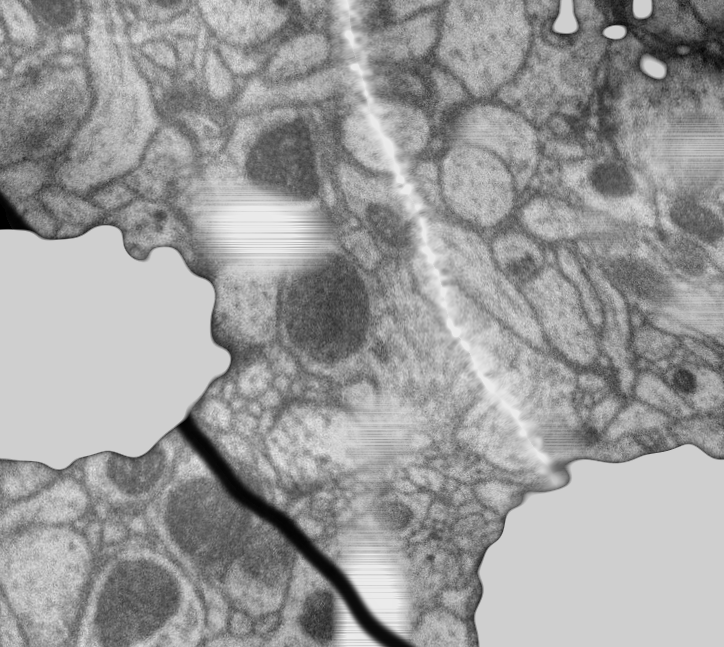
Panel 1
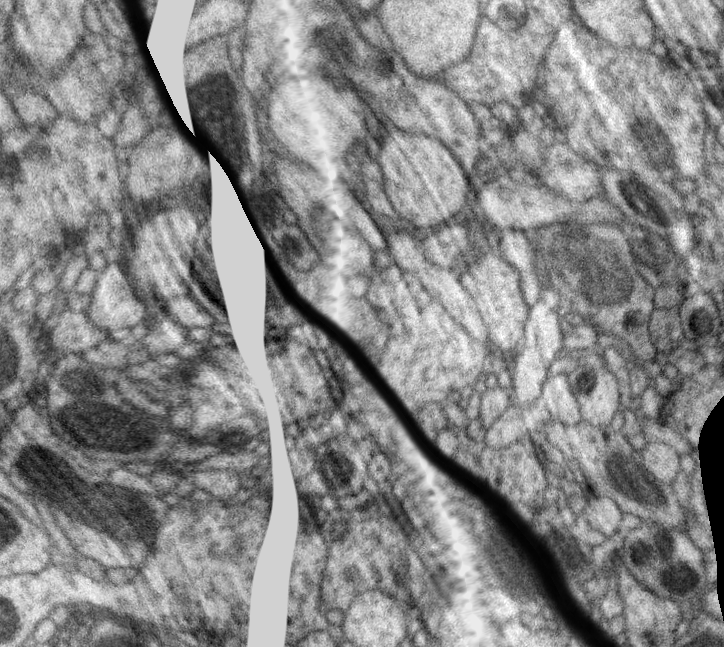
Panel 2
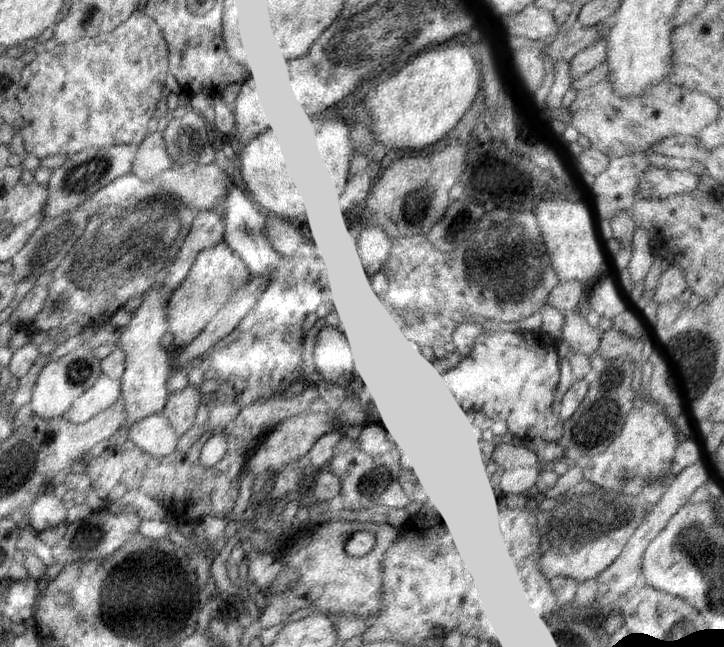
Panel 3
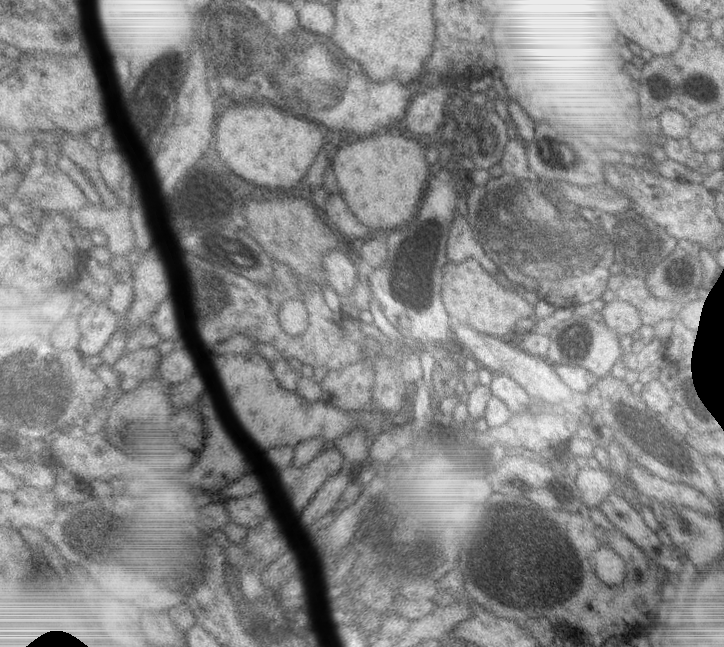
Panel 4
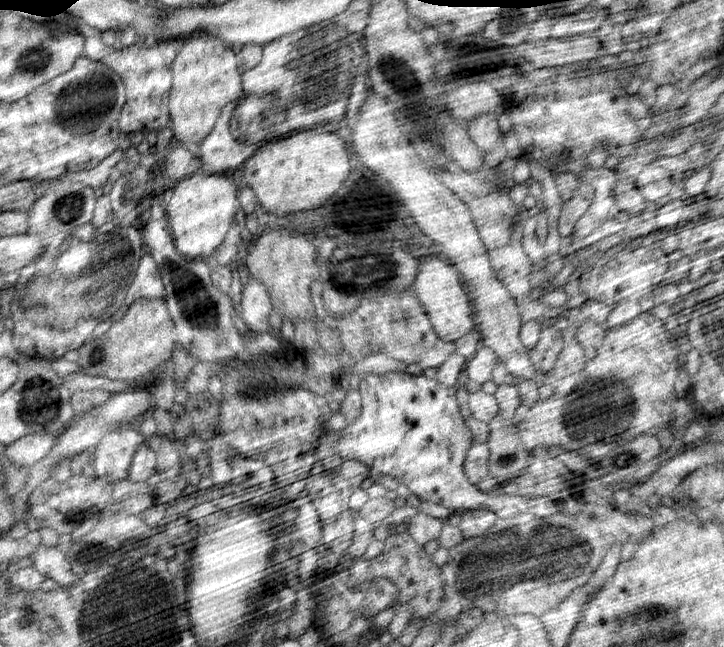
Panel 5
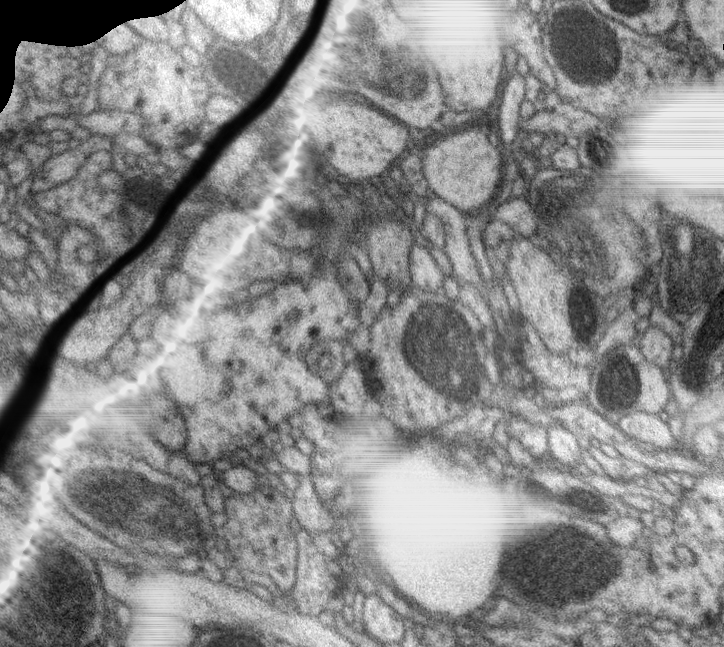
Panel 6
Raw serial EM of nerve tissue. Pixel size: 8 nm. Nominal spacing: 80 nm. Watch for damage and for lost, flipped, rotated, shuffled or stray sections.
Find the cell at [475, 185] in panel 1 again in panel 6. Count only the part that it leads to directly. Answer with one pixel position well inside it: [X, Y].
[463, 168]

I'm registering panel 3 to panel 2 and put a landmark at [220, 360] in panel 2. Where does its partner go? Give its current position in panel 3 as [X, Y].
[541, 352]

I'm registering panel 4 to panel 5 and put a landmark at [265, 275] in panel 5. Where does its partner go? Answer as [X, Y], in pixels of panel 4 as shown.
[330, 260]

